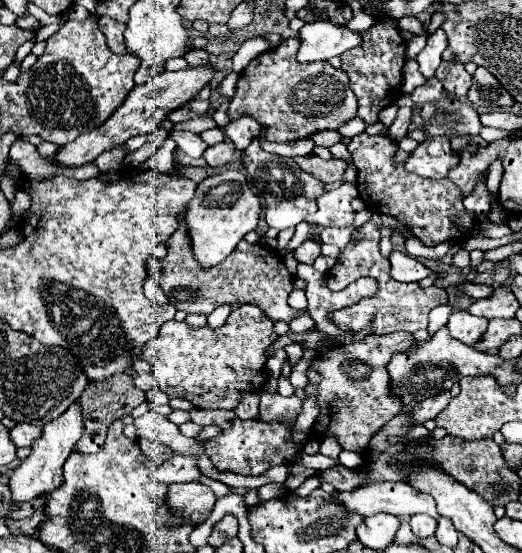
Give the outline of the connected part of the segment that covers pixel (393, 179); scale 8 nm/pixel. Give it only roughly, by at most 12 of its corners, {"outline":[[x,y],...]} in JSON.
{"outline":[[387,136],[351,138],[357,188],[425,246],[469,236],[463,192],[395,164]]}

